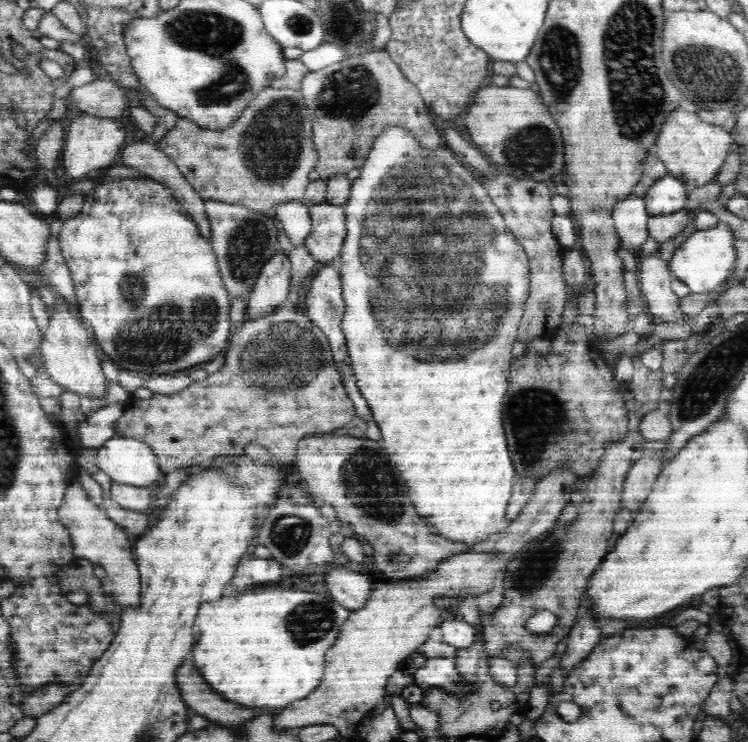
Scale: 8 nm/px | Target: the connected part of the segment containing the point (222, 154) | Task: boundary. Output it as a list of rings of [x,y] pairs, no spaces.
[[[270,86],[264,88],[240,114],[240,119],[228,128],[209,130],[193,120],[178,117],[174,128],[155,144],[176,163],[182,176],[205,201],[240,204],[253,211],[266,212],[280,203],[299,201],[310,184],[308,174],[315,169],[318,158],[310,120],[309,108],[300,90]]]

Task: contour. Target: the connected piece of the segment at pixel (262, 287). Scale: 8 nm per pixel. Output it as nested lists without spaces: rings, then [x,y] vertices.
[[[278,248],[263,266],[252,292],[245,299],[249,320],[267,315],[288,298],[291,284],[291,260],[288,256],[289,252]]]

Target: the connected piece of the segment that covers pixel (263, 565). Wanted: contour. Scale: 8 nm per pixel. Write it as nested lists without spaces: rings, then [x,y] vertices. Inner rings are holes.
[[[251,550],[243,556],[231,580],[231,586],[236,591],[258,586],[260,583],[278,582],[282,578],[283,566],[278,561],[258,558]]]

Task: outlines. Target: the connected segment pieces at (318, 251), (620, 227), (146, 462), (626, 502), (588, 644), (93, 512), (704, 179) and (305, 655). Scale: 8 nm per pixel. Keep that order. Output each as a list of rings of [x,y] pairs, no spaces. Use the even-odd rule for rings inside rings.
[[[325,201],[308,207],[312,232],[306,239],[305,247],[317,261],[337,263],[346,234],[346,204],[333,205]]]
[[[635,195],[620,200],[612,210],[614,226],[621,244],[639,259],[642,257],[642,244],[648,240],[648,216],[645,200]]]
[[[114,436],[98,447],[97,466],[112,481],[125,485],[147,487],[162,480],[156,455],[138,439]]]
[[[646,452],[645,456],[636,464],[632,464],[624,480],[623,495],[620,508],[627,508],[635,514],[642,504],[642,500],[648,496],[656,482],[657,476],[661,473],[664,461],[653,452]]]
[[[582,616],[578,624],[572,626],[566,650],[560,656],[562,660],[560,660],[559,668],[562,669],[563,674],[572,672],[577,665],[580,665],[602,637],[601,628],[593,622],[593,618]]]
[[[80,483],[66,488],[64,502],[60,504],[57,514],[60,523],[70,533],[76,556],[103,567],[104,579],[111,587],[114,601],[135,607],[139,603],[140,575],[137,562],[132,559],[132,544],[124,530],[106,517],[106,511],[100,504],[88,498]]]
[[[676,110],[672,120],[668,120],[668,128],[660,130],[652,152],[665,164],[670,175],[684,183],[689,193],[715,180],[731,146],[732,135],[722,127],[703,121],[703,118],[698,118],[692,112]]]
[[[298,588],[222,596],[198,609],[191,661],[224,699],[244,707],[283,707],[318,688],[325,673],[327,650],[351,611],[336,599]]]

